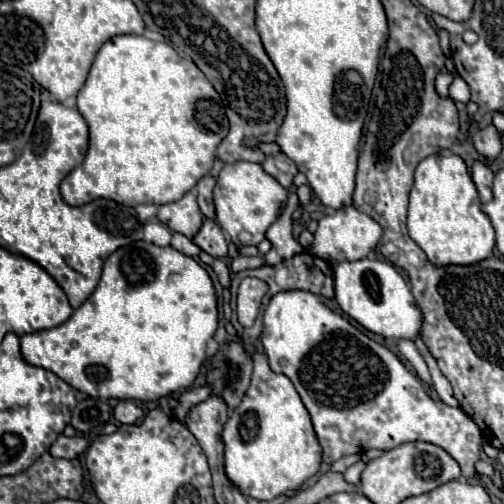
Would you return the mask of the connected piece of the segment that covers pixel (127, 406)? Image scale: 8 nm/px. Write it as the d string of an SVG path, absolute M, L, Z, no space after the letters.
M122 400L118 402L118 406L114 408L114 418L120 422L120 424L134 424L138 418L142 416L142 410L130 402L130 400Z

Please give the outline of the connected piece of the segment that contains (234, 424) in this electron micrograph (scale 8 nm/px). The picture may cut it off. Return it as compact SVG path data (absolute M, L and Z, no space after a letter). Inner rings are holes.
M254 354L252 360L254 372L250 388L222 430L224 470L246 498L274 500L288 490L300 488L320 470L322 446L290 378L272 372L266 354Z

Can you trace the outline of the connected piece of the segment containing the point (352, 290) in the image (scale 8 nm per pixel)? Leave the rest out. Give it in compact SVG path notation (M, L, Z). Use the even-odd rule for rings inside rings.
M362 258L356 262L340 262L334 268L334 288L338 306L362 324L366 330L384 338L416 338L422 326L422 312L414 304L414 296L400 272L386 260Z

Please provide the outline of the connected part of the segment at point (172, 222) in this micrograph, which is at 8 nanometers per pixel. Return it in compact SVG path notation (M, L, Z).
M188 192L184 198L158 206L160 222L166 224L172 232L180 232L186 238L194 238L194 234L202 226L202 212L196 204L196 194Z

